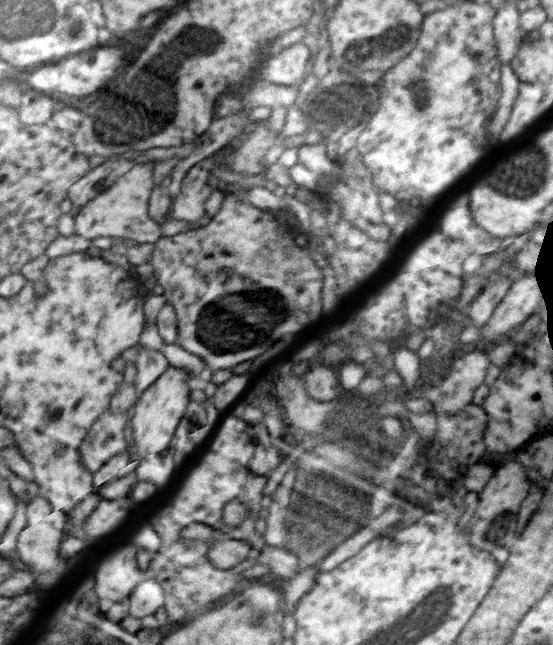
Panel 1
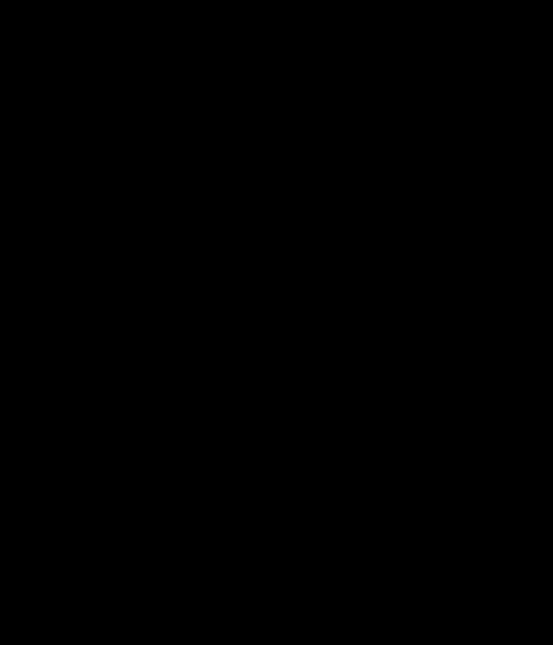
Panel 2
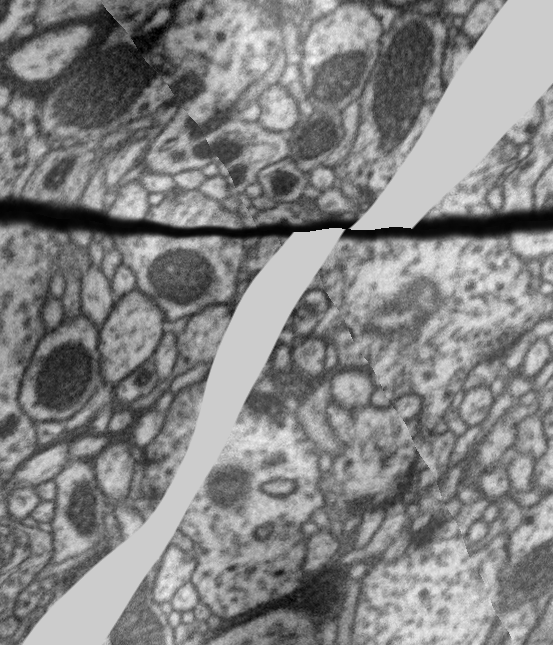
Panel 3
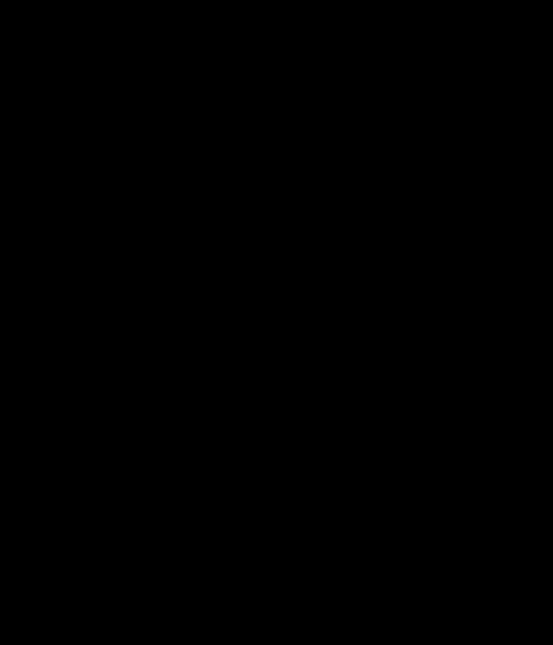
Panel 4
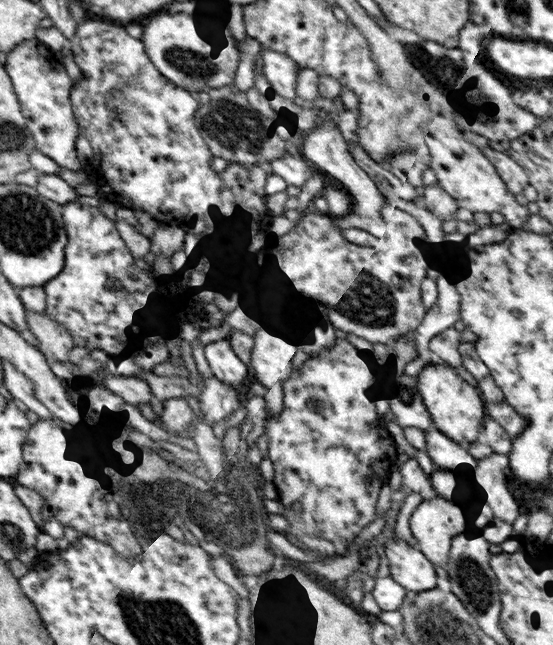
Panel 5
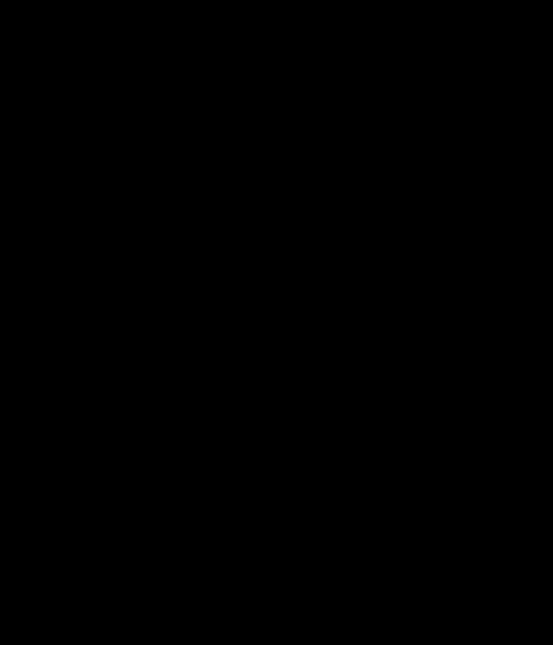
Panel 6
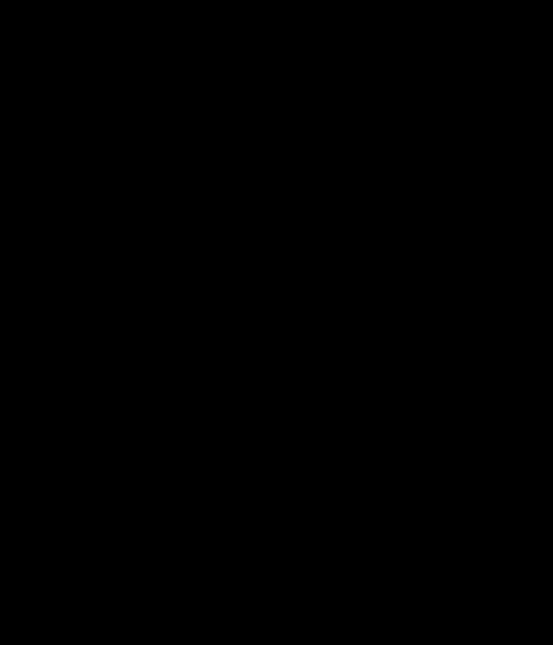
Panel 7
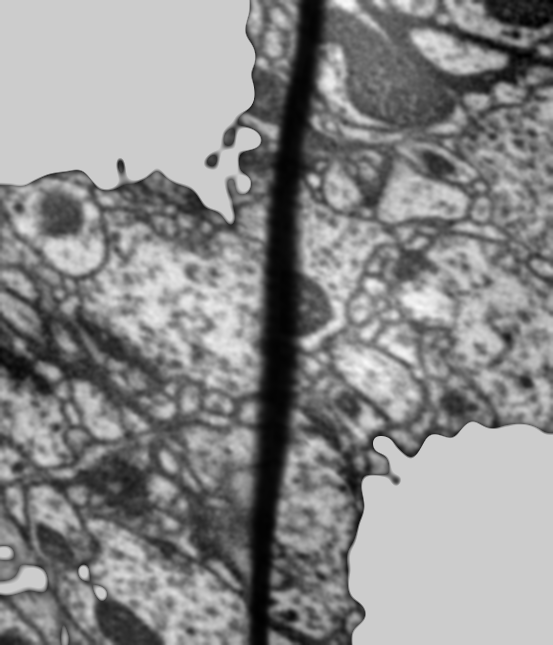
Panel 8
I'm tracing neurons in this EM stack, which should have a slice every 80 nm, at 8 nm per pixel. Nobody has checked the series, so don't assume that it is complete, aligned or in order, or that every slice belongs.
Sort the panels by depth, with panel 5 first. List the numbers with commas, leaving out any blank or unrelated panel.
5, 1, 8, 3

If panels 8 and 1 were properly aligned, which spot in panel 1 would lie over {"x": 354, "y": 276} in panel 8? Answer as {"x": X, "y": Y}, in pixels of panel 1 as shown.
{"x": 175, "y": 295}

